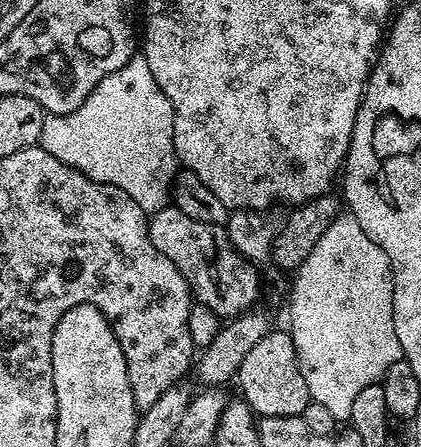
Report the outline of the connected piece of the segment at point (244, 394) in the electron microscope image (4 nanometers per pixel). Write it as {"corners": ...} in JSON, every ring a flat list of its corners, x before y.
{"corners":[[270,331,265,338,260,339,259,343,256,343,243,359,236,380,241,381,240,396,258,418,302,416,311,400,307,391,307,383,303,379,301,368,297,362,293,334,288,331,282,331,282,333]]}

